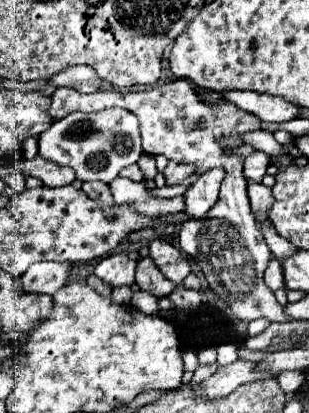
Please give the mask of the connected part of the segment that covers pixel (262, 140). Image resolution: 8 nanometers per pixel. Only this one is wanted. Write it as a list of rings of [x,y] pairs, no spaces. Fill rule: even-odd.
[[[250,131],[244,135],[244,141],[252,145],[258,151],[264,151],[268,155],[278,155],[280,153],[280,143],[272,137],[268,131]]]

